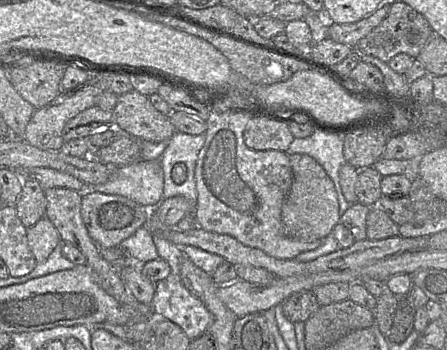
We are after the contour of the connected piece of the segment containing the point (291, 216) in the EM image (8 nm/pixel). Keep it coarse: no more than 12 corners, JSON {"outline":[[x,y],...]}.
{"outline":[[289,156],[283,233],[323,240],[339,223],[333,181],[311,156]]}

